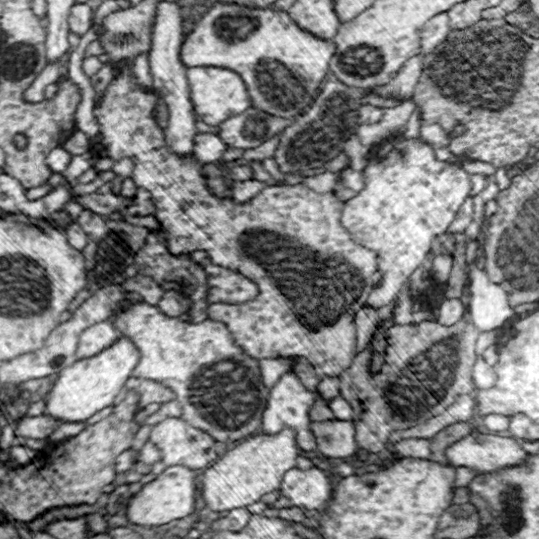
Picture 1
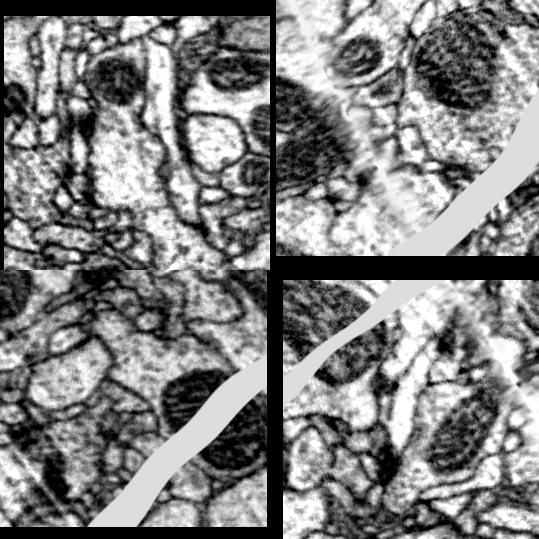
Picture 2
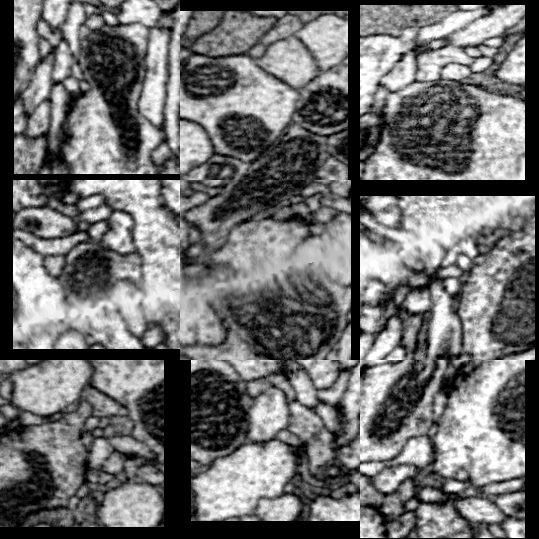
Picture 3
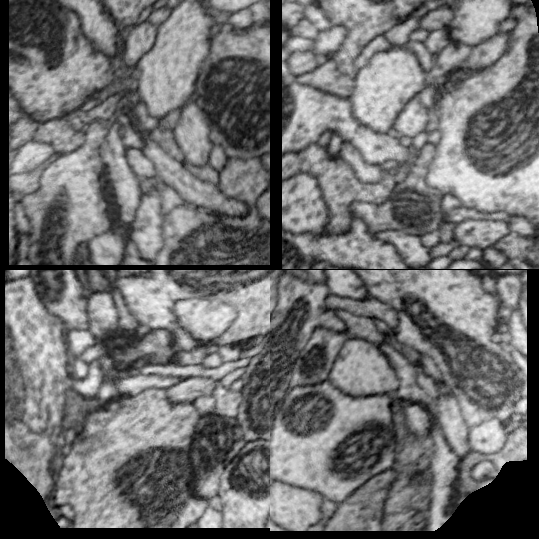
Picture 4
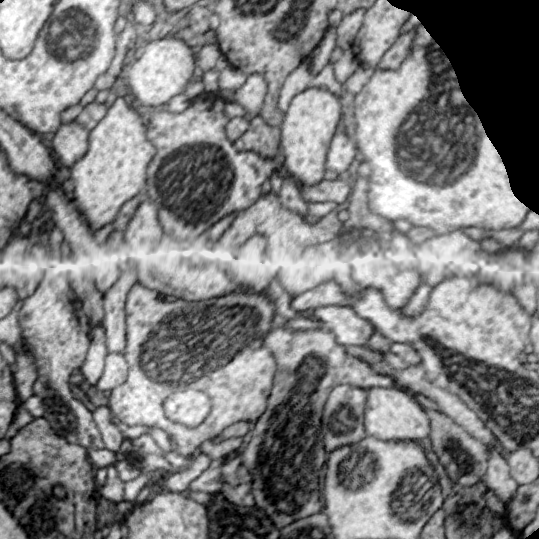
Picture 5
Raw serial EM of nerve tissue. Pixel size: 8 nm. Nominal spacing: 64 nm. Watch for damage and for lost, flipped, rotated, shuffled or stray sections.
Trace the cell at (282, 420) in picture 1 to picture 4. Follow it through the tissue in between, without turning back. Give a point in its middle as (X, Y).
(192, 135)

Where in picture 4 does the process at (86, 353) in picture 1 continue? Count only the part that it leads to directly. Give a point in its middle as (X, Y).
(411, 120)

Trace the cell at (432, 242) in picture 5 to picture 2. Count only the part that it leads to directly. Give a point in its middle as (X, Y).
(68, 237)

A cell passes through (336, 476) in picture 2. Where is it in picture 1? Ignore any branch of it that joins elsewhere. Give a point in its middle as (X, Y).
(322, 412)

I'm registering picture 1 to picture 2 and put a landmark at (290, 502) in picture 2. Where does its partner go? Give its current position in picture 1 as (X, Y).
(269, 439)

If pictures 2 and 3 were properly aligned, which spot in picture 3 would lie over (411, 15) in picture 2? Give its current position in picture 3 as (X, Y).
(379, 76)

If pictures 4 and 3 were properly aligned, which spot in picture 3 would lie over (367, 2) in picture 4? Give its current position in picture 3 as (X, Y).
(41, 451)

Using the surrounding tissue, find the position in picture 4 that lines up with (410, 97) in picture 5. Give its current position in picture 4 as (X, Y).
(499, 88)

